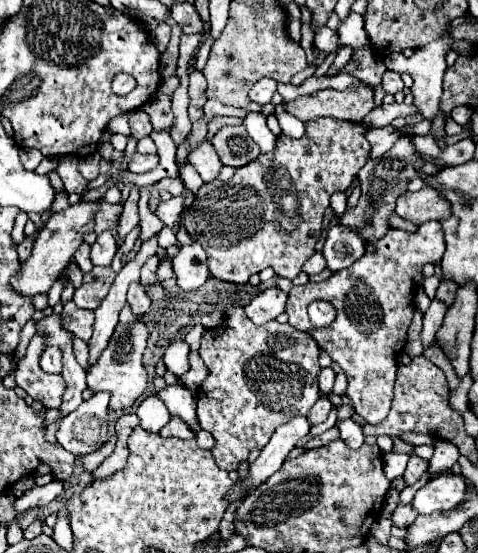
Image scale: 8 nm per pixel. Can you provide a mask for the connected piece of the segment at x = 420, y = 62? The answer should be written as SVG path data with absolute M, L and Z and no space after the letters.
M446 28L442 40L434 40L432 44L418 48L412 58L404 58L402 54L392 54L392 56L384 58L384 64L388 70L410 72L410 76L414 78L414 84L410 88L414 94L414 106L418 106L420 114L428 120L432 120L438 112L438 104L440 104L440 96L442 96L442 78L446 72L446 54L450 48L452 48L452 34L450 34L450 28Z

